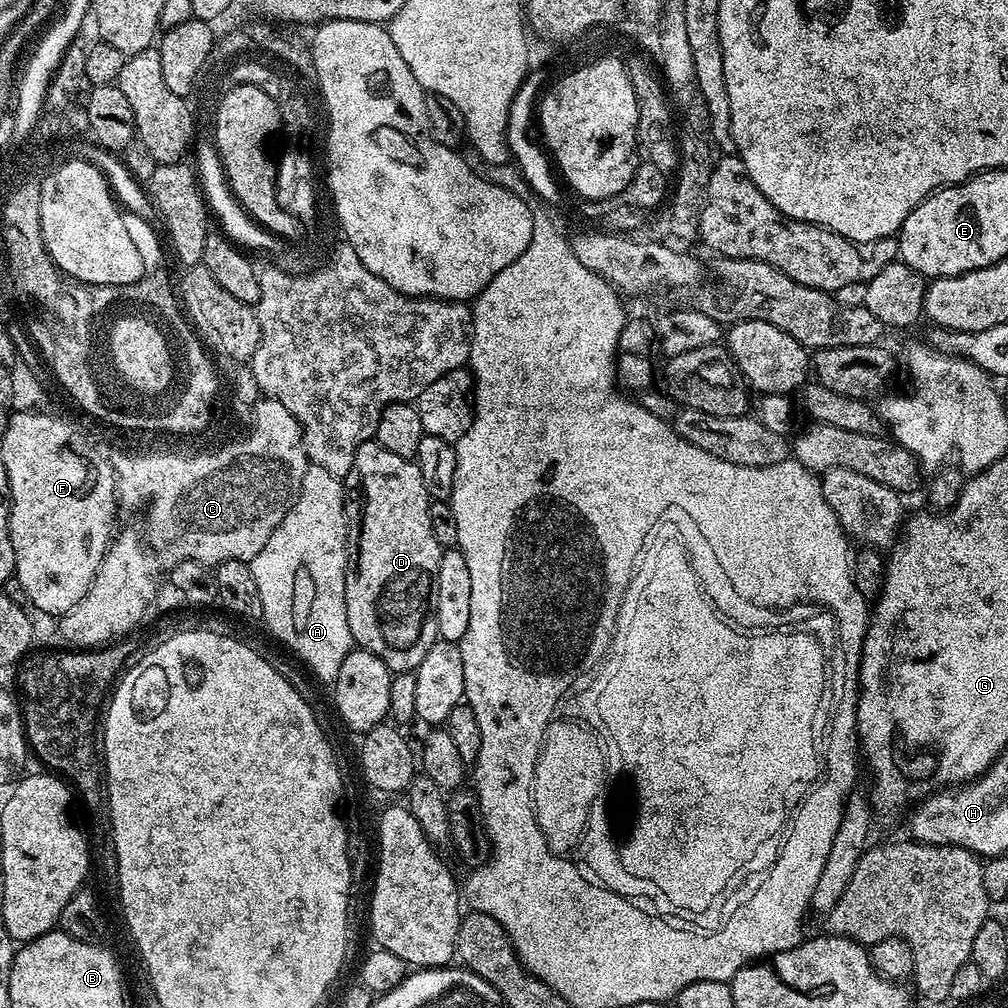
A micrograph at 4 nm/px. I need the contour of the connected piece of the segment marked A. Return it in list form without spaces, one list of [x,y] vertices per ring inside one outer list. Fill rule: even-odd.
[[[310,466],[291,510],[250,562],[261,598],[263,622],[268,623],[269,630],[316,680],[328,685],[338,678],[342,658],[354,647],[350,622],[346,622],[348,519],[344,513],[345,499],[341,477]]]

